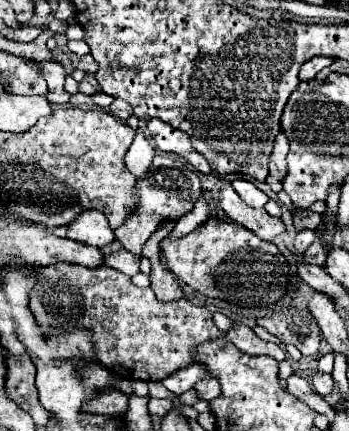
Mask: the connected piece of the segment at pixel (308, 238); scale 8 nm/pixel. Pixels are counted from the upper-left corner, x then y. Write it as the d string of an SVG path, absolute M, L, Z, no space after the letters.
M302 229L302 231L298 231L296 237L294 237L294 249L296 249L298 253L304 253L304 249L306 249L312 241L314 241L314 231L312 231L312 229Z

